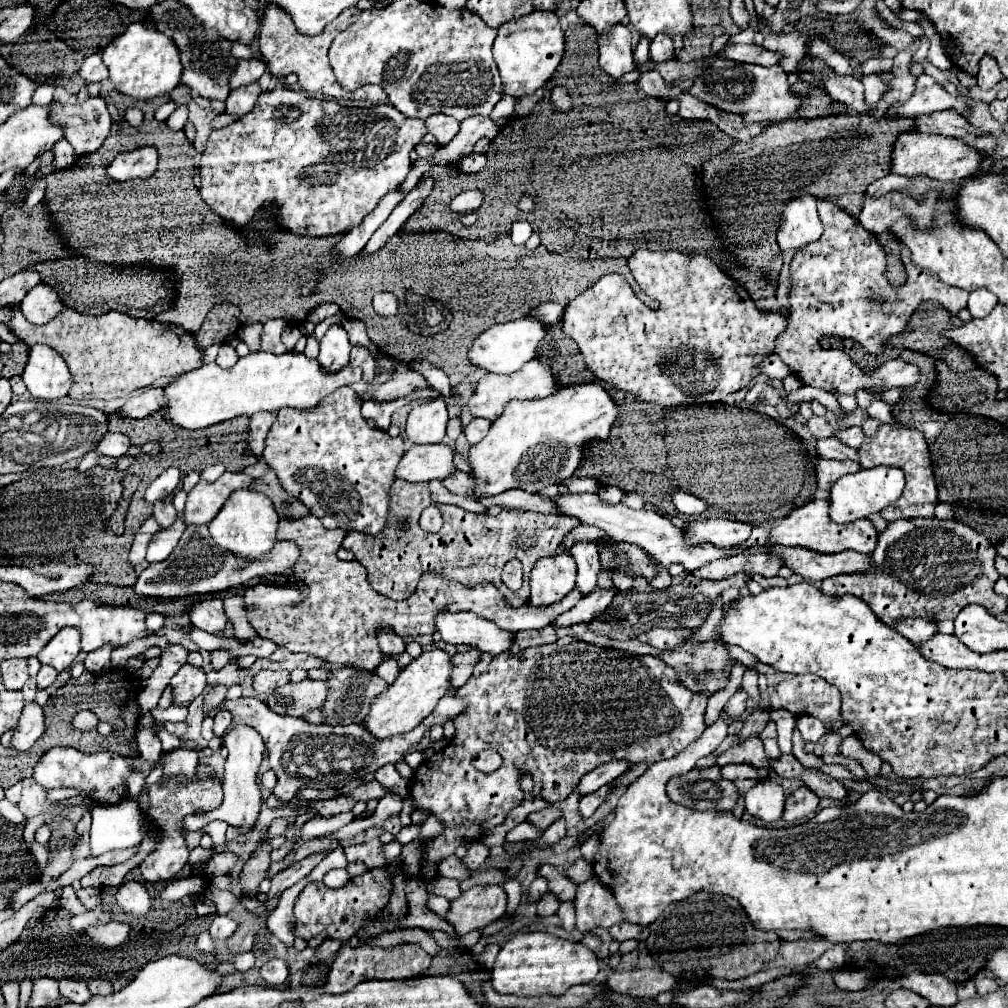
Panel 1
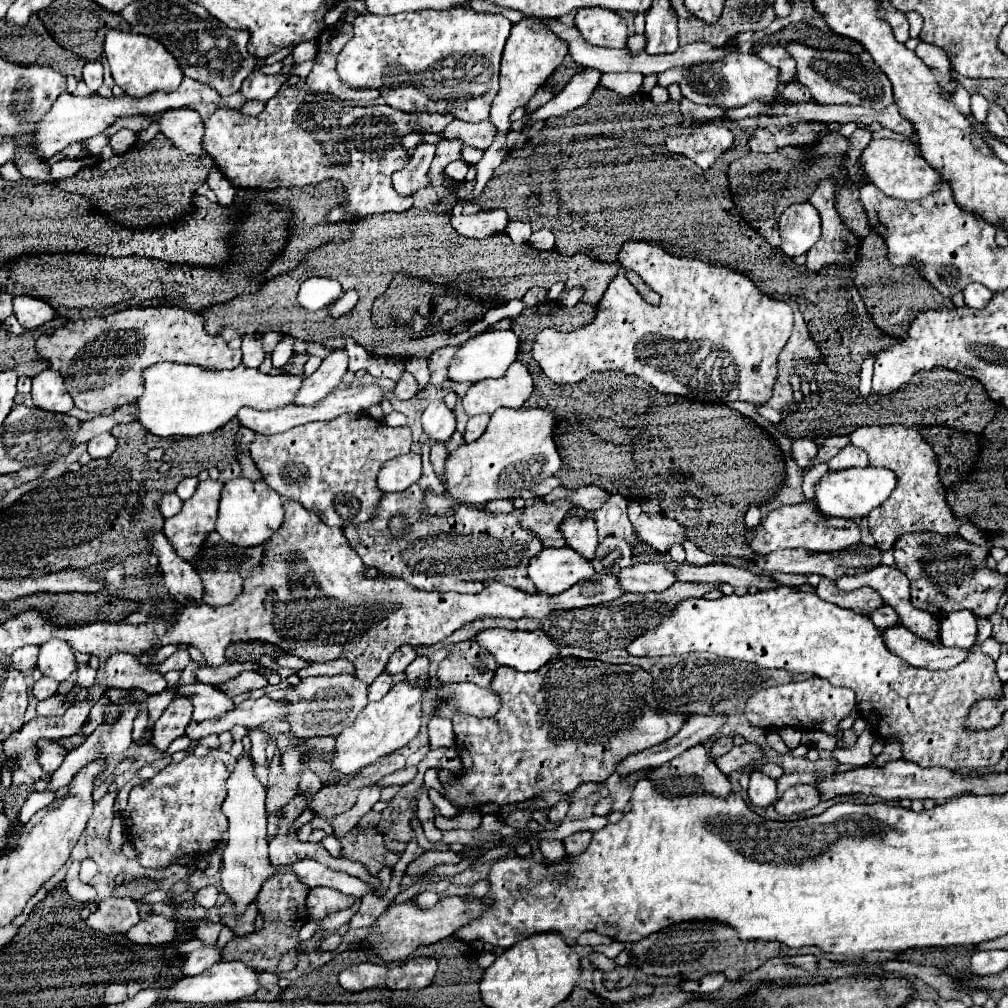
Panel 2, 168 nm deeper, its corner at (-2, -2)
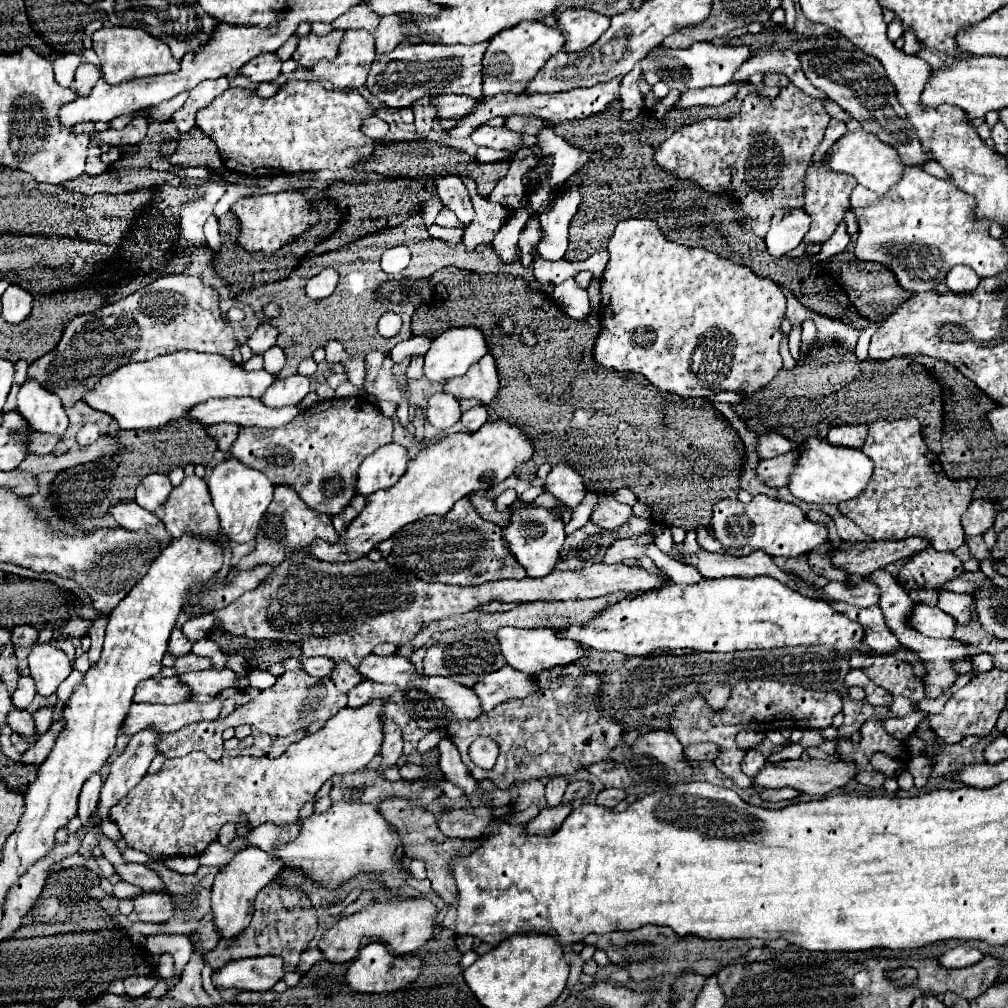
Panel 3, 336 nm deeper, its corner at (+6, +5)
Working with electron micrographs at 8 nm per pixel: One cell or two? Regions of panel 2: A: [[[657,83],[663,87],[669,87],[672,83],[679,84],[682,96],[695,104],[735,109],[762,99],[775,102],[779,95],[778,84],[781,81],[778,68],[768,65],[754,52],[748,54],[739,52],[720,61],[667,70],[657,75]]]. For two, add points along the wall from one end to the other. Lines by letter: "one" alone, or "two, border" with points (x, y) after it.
A: one

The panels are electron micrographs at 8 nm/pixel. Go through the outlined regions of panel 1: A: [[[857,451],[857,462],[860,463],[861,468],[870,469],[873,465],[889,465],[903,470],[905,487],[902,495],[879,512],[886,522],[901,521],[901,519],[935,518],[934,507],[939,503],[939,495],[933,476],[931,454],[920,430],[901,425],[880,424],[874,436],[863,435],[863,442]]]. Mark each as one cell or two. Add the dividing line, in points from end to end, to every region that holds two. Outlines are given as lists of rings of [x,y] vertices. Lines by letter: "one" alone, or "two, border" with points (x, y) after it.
A: one

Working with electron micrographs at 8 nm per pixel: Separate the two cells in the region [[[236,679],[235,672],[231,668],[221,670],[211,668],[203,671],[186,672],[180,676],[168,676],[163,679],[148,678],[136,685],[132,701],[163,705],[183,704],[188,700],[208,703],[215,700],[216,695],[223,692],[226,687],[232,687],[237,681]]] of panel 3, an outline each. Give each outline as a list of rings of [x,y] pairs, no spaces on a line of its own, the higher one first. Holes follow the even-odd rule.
[[[214,668],[182,673],[179,682],[187,684],[191,692],[191,701],[198,703],[208,703],[223,692],[224,689],[232,687],[237,677],[231,668],[216,670]]]
[[[168,676],[163,679],[148,678],[136,685],[132,701],[152,704],[183,704],[191,700],[187,684],[179,682],[179,676]]]

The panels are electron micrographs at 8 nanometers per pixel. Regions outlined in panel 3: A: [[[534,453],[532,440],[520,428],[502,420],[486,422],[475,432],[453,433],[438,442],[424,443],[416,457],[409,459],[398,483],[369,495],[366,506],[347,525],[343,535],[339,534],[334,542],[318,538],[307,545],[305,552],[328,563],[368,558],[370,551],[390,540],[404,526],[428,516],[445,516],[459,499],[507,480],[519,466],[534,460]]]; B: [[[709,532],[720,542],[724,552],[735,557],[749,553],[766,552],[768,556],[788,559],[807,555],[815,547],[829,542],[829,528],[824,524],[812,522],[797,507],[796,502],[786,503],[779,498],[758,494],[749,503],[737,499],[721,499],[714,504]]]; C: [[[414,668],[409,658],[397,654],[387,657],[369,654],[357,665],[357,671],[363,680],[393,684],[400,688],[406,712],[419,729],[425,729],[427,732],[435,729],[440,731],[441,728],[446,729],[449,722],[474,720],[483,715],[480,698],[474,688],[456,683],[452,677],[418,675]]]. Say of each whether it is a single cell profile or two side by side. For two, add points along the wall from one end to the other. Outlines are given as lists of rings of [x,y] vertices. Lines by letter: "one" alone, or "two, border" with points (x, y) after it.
A: one
B: one
C: one

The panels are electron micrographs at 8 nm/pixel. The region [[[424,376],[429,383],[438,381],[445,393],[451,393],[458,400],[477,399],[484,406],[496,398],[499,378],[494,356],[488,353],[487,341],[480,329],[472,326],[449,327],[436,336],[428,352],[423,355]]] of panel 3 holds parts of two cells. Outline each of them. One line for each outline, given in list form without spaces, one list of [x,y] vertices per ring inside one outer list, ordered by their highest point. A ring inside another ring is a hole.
[[[472,326],[449,327],[434,338],[428,352],[423,355],[424,376],[430,384],[432,381],[438,381],[438,386],[441,386],[448,379],[466,374],[468,369],[486,354],[488,354],[487,341],[480,329]]]
[[[491,353],[475,362],[466,374],[448,379],[441,385],[445,393],[451,393],[458,400],[477,399],[484,406],[496,398],[498,388],[497,366]]]

